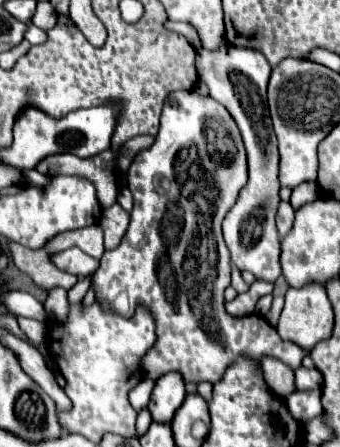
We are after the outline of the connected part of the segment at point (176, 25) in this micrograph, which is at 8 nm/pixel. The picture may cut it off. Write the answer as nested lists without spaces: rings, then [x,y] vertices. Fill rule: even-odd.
[[[167,20],[167,22],[165,22],[165,27],[168,30],[184,35],[194,48],[200,49],[202,47],[197,31],[192,25],[185,22]]]

